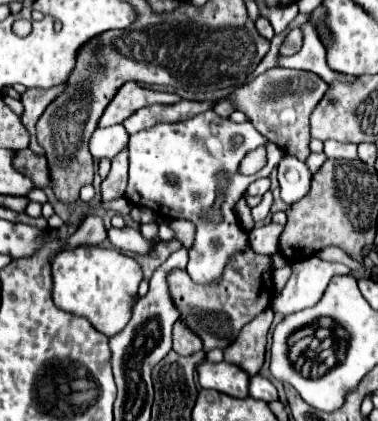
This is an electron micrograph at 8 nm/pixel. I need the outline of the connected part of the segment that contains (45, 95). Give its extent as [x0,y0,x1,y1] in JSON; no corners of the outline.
[20,85,64,153]

